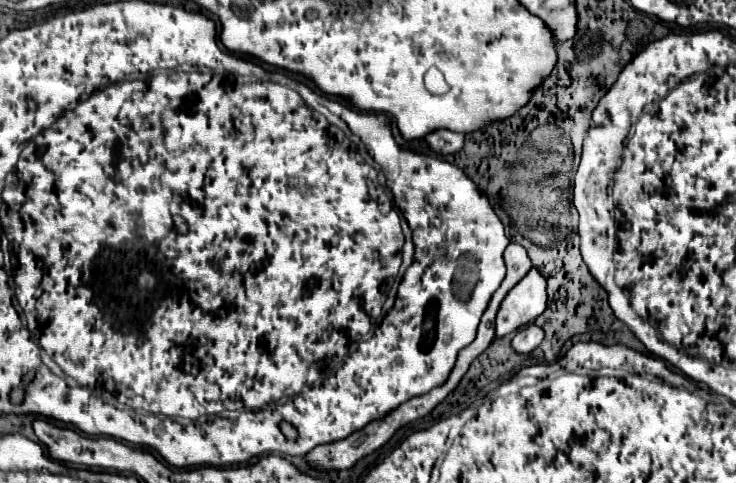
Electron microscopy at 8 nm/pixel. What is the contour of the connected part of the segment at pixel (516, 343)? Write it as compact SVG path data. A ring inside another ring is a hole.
M532 323L532 325L520 329L520 331L514 335L512 347L514 347L518 353L528 355L528 353L532 353L532 351L542 343L542 339L544 339L544 331L542 331L538 325Z

